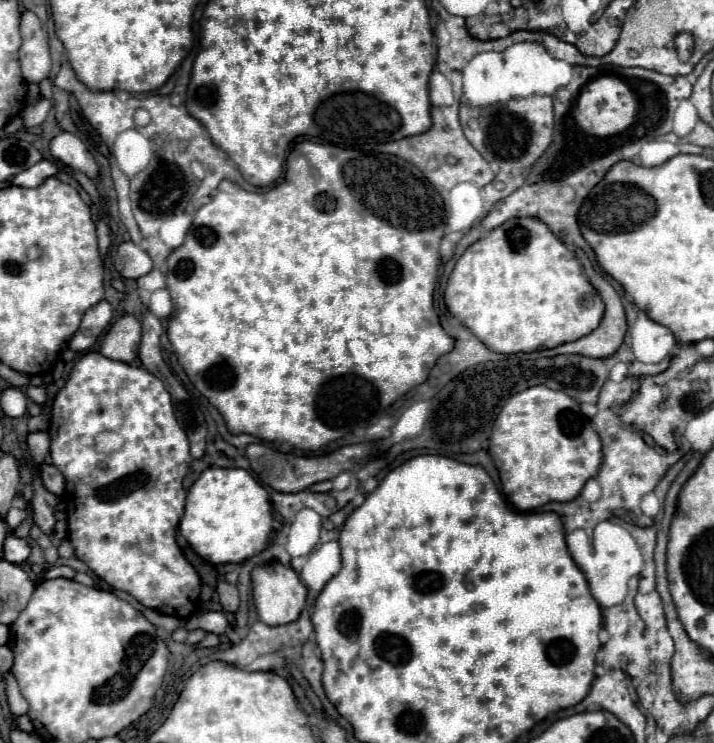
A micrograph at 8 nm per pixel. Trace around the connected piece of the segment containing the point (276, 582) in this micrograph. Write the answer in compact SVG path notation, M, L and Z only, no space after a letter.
M273 561L273 563L265 563L265 565L255 567L251 577L253 577L253 603L257 609L259 621L263 621L265 625L271 625L271 627L297 621L301 609L305 607L307 589L291 567L283 567L281 563Z

